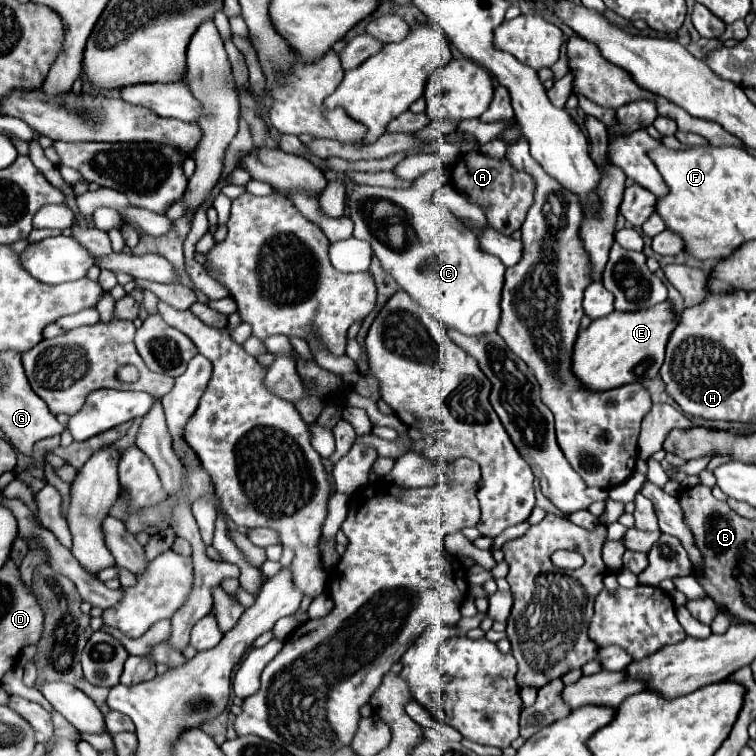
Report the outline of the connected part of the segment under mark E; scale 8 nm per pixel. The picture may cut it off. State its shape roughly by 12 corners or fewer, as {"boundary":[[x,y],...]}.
{"boundary":[[676,309],[612,311],[578,333],[574,375],[608,391],[658,375]]}

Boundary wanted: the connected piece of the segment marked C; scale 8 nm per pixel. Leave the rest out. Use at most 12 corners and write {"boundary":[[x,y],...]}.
{"boundary":[[354,185],[354,237],[434,319],[498,329],[506,267],[432,201]]}

